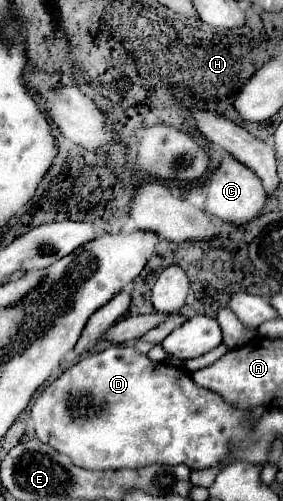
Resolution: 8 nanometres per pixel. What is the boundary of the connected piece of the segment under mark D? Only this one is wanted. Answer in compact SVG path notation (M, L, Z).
M110 346L90 354L58 380L54 380L32 404L32 422L36 436L70 456L72 464L88 470L120 470L140 468L146 464L186 464L188 468L210 468L228 458L236 442L244 442L244 430L254 422L246 420L246 412L230 408L218 394L198 388L188 370L180 370L166 362L152 362L146 354L138 354L132 346Z

